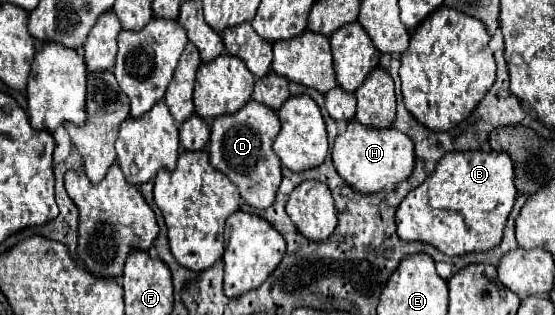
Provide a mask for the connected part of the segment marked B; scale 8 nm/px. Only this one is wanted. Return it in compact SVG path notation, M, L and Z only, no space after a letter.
M452 151L444 155L434 173L400 203L396 211L396 233L402 241L422 241L450 257L488 251L502 241L514 201L514 165L506 153Z

